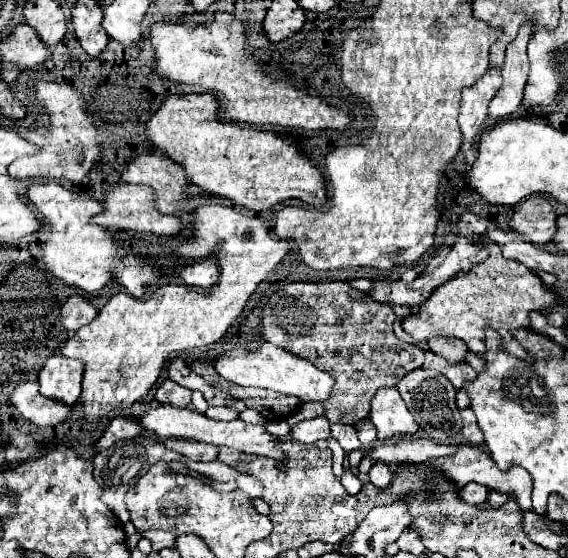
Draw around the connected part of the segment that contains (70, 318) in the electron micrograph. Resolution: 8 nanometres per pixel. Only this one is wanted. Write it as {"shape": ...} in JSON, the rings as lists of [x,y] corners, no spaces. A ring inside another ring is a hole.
{"shape":[[[72,295],[64,305],[62,305],[62,325],[70,331],[70,333],[76,333],[80,327],[92,323],[92,319],[98,315],[96,307],[86,301],[84,297],[78,297],[78,295]]]}

